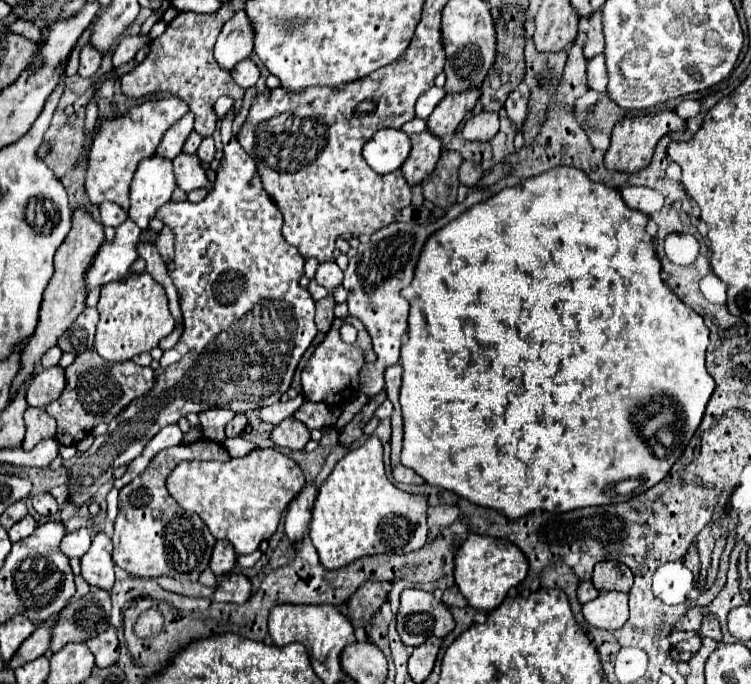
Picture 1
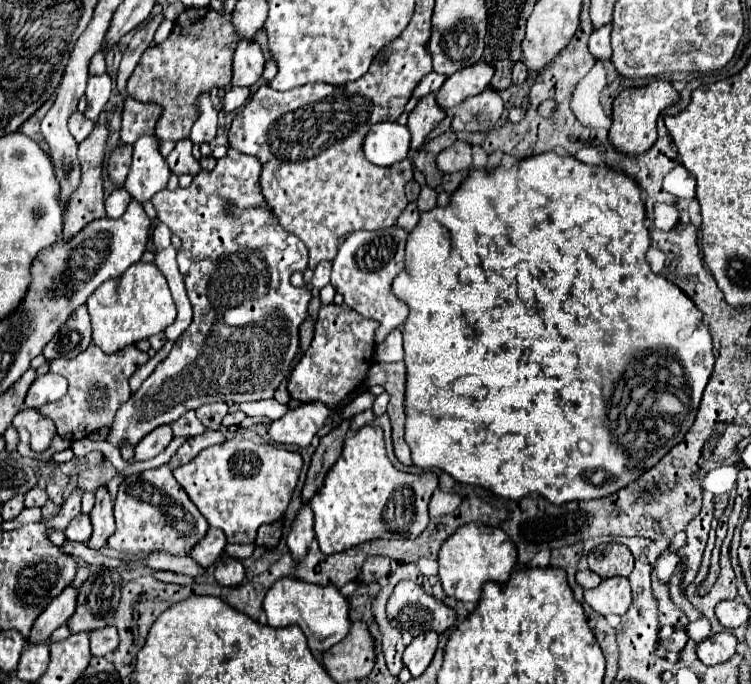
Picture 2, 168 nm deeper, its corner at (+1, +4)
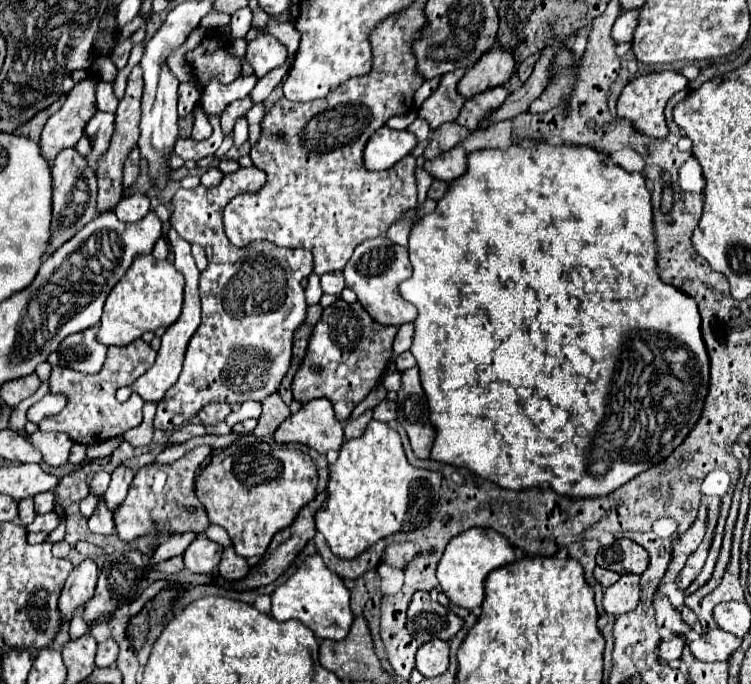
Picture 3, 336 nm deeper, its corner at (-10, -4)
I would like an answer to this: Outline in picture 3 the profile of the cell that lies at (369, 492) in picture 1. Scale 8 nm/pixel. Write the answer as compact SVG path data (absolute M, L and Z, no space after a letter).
M371 420L361 438L347 440L329 470L329 498L315 522L331 552L339 558L355 558L401 528L403 532L425 528L437 514L441 474L413 468L405 458L399 434L383 422Z

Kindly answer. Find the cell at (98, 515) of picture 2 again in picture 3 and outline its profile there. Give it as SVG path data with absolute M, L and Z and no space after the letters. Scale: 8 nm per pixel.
M119 466L119 468L111 474L111 484L109 484L107 492L103 494L105 504L109 506L111 512L117 510L117 506L121 506L121 502L125 500L133 476L135 476L135 472L129 470L129 468L123 468L123 466Z

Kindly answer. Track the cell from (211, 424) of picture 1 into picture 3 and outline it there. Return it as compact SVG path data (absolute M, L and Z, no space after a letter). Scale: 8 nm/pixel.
M213 402L201 408L201 412L197 414L197 418L205 424L205 426L215 426L219 422L225 422L225 418L229 416L231 406L223 404L223 402Z

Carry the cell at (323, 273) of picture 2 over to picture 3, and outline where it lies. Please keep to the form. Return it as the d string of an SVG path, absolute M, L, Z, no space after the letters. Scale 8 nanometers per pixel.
M329 272L321 276L321 288L325 294L341 294L345 288L345 280L341 272Z

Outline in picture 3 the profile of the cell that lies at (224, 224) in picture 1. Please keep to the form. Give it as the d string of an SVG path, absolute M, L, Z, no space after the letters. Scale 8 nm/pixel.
M257 166L239 168L233 174L225 174L219 186L205 188L197 186L193 190L179 188L171 200L171 226L191 244L199 244L207 252L207 270L201 272L201 306L203 318L201 326L189 340L185 362L179 380L165 392L165 398L157 404L157 414L153 428L157 430L177 430L197 416L197 410L209 402L229 402L243 404L247 400L263 402L281 388L281 382L291 368L293 358L293 334L305 322L307 302L301 280L313 272L311 252L305 248L279 248L269 242L251 242L245 248L237 248L229 242L223 230L223 208L227 202L243 192L257 192L265 184L265 172Z

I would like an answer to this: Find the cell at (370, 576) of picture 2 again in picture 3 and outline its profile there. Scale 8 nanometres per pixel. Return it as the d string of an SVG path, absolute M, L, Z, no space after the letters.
M403 542L403 544L391 544L385 548L383 556L381 556L381 562L393 566L393 568L405 568L413 558L415 558L417 550L411 542Z

